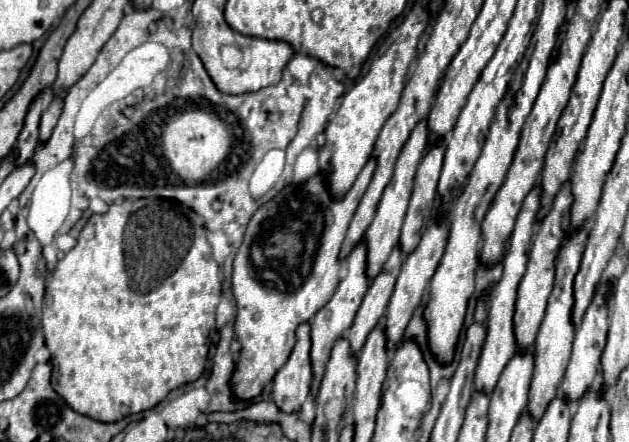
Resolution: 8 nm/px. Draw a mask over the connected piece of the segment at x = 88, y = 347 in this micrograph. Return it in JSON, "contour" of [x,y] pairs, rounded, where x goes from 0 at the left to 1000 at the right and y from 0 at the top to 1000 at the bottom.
{"contour":[[[180,459],[170,482],[164,486],[148,486],[132,523],[126,527],[122,554],[103,572],[103,581],[91,595],[84,618],[78,622],[75,649],[72,649],[72,681],[68,681],[68,753],[72,753],[72,781],[81,794],[81,826],[84,844],[81,848],[81,871],[84,880],[103,903],[103,912],[129,934],[138,939],[151,952],[161,957],[183,957],[192,952],[202,939],[243,925],[250,912],[256,912],[266,889],[285,871],[313,862],[323,839],[326,839],[326,817],[332,803],[329,785],[329,762],[335,740],[342,740],[342,699],[351,676],[351,622],[348,604],[335,577],[335,554],[329,550],[326,518],[310,518],[297,495],[285,491],[285,500],[272,505],[272,473],[262,473],[256,464],[231,464],[231,468],[215,468],[211,459]]]}

